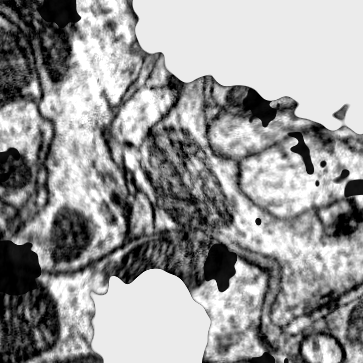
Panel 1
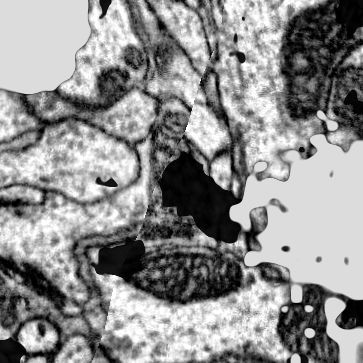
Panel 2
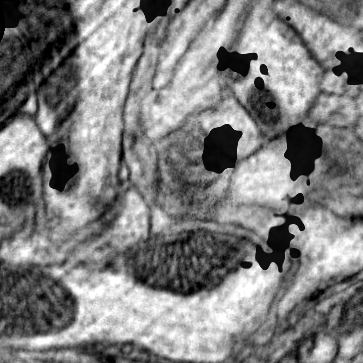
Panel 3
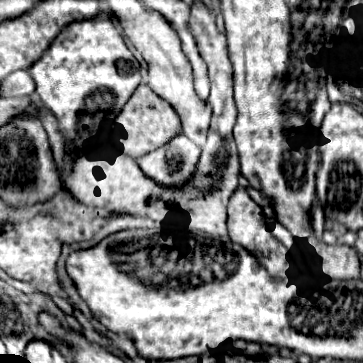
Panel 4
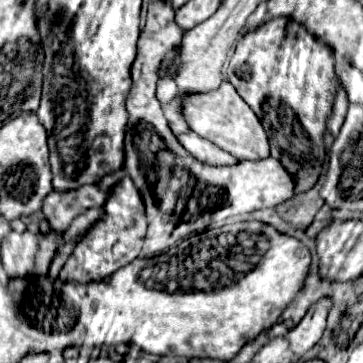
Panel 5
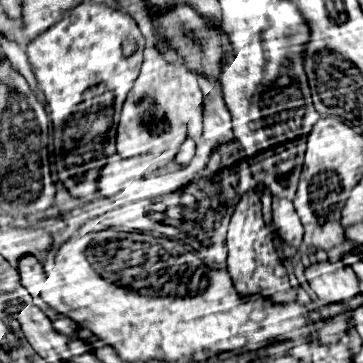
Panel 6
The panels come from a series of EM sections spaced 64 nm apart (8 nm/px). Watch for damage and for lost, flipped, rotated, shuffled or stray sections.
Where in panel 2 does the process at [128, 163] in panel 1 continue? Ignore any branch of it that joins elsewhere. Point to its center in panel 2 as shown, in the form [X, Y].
[220, 172]

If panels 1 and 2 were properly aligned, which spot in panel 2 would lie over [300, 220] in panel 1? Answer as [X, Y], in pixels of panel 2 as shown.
[70, 204]

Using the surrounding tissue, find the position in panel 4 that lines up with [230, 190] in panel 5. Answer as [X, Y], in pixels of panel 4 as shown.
[146, 191]

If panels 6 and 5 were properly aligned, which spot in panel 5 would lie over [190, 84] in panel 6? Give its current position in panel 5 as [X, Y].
[184, 96]

